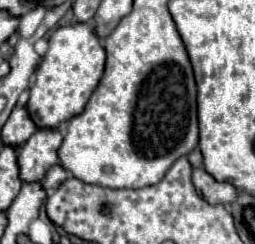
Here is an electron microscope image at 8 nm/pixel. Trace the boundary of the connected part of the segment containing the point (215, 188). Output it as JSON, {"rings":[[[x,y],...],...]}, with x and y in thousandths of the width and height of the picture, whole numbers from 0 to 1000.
{"rings":[[[796,689],[757,697],[757,762],[820,836],[906,836],[929,811],[929,779],[906,754],[835,738]]]}

